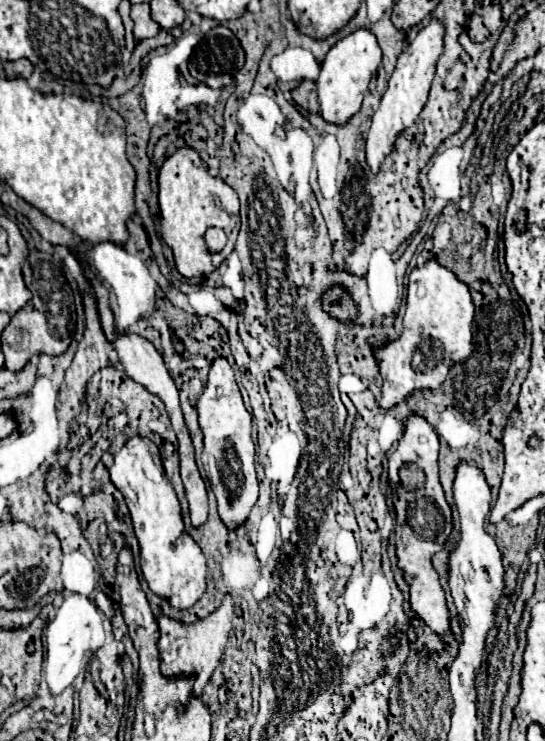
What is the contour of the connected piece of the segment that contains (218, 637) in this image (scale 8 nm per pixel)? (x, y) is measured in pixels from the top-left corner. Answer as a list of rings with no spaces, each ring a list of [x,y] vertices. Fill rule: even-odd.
[[[224,596],[222,606],[216,612],[212,612],[204,620],[198,620],[192,626],[184,626],[184,624],[174,622],[166,616],[160,616],[158,618],[158,626],[160,626],[158,650],[160,650],[162,674],[168,676],[168,678],[194,678],[192,696],[200,696],[202,688],[208,684],[212,672],[220,664],[220,658],[224,654],[224,646],[226,646],[226,640],[228,640],[232,616],[234,616],[234,608],[232,608],[230,596]]]

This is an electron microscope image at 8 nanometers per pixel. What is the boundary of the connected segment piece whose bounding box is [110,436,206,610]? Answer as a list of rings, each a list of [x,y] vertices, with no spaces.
[[[130,438],[114,456],[110,480],[123,494],[129,511],[130,504],[138,503],[136,512],[132,510],[130,516],[140,544],[142,576],[150,590],[156,596],[166,598],[176,610],[192,608],[206,592],[206,558],[200,546],[184,532],[178,498],[170,482],[164,478],[164,468],[156,446],[148,438]]]

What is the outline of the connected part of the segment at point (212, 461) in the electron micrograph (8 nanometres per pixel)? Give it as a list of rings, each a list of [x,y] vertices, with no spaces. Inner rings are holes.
[[[216,358],[216,362],[212,364],[208,384],[198,398],[196,408],[204,434],[202,464],[210,480],[210,488],[218,500],[218,514],[228,530],[236,530],[248,520],[250,510],[258,500],[258,478],[254,470],[256,448],[250,436],[252,416],[244,408],[240,388],[234,380],[234,370],[230,368],[226,358]]]

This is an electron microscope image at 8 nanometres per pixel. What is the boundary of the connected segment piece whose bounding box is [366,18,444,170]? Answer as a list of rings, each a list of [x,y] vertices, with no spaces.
[[[432,18],[418,36],[406,46],[406,50],[398,56],[398,64],[392,72],[392,78],[388,82],[388,90],[382,96],[380,108],[372,116],[370,134],[366,140],[366,160],[372,166],[372,170],[378,170],[384,156],[390,152],[396,136],[414,124],[420,110],[424,108],[428,100],[428,90],[436,72],[436,62],[444,48],[444,24],[438,18]]]

